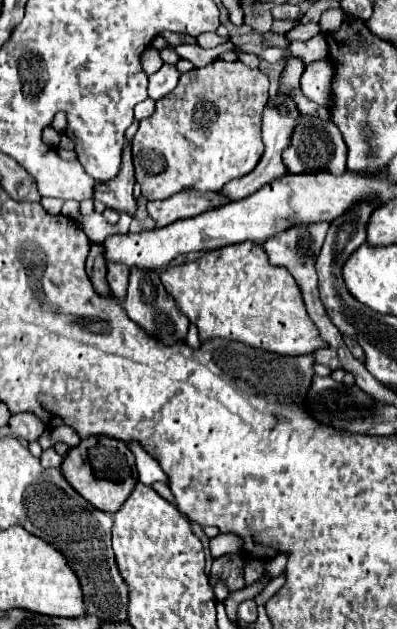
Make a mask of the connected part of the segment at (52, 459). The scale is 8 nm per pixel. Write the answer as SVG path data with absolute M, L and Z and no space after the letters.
M49 448L49 450L45 450L45 452L41 454L41 464L43 464L43 468L61 466L61 462L63 462L63 458L61 458L53 448Z

